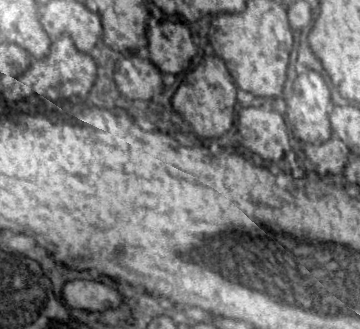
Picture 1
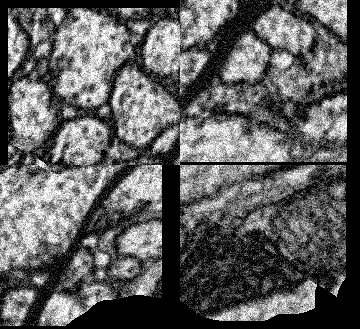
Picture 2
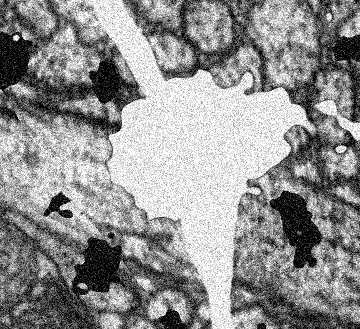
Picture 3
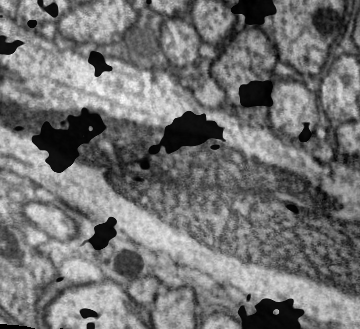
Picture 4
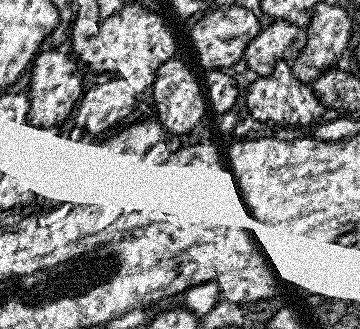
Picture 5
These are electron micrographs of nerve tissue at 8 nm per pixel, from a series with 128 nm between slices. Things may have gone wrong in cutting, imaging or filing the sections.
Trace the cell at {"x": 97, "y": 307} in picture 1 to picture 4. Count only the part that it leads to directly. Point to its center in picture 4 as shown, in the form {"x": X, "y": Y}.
{"x": 47, "y": 217}

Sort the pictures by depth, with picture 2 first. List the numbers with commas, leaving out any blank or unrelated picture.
2, 3, 5, 1, 4

